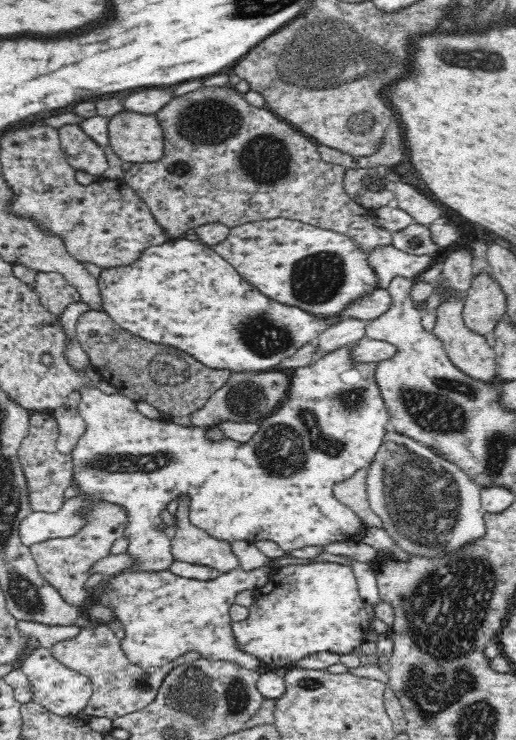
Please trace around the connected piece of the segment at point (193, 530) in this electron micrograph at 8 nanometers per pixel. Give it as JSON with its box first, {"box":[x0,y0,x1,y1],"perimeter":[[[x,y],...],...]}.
{"box":[171,498,238,572],"perimeter":[[[185,498],[178,500],[177,513],[175,514],[176,524],[171,531],[171,552],[173,561],[180,561],[190,564],[197,564],[218,569],[220,572],[232,571],[238,564],[237,557],[232,553],[230,543],[218,540],[206,531],[200,529],[190,521],[189,508]]]}

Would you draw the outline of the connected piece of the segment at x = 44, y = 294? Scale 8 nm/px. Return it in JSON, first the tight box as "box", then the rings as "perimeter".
{"box":[33,271,81,315],"perimeter":[[[40,271],[33,280],[33,287],[48,310],[56,315],[62,314],[71,302],[81,299],[80,293],[68,284],[62,274]]]}

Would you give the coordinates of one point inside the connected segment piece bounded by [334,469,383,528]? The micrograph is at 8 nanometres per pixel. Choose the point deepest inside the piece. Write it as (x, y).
(353, 493)

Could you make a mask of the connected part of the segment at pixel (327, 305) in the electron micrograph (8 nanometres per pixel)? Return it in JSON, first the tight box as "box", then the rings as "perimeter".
{"box":[210,219,380,320],"perimeter":[[[294,219],[247,222],[229,228],[222,242],[210,247],[268,300],[295,306],[321,320],[340,316],[352,302],[380,289],[380,277],[368,263],[370,253],[352,237]]]}

